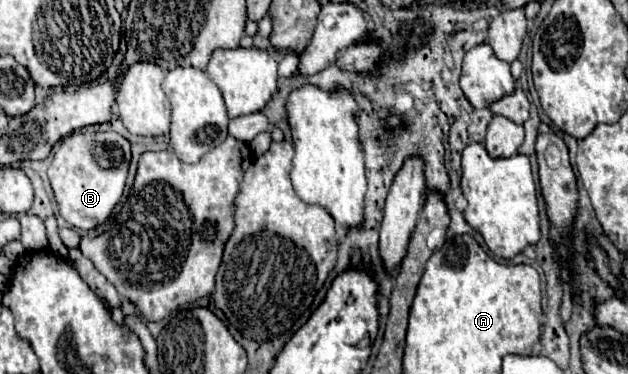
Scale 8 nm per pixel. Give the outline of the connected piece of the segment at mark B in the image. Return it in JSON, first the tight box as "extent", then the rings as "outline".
{"extent":[47,132,131,230],"outline":[[[73,132],[65,136],[47,170],[61,216],[79,230],[95,230],[105,224],[123,196],[131,144],[117,132]]]}

